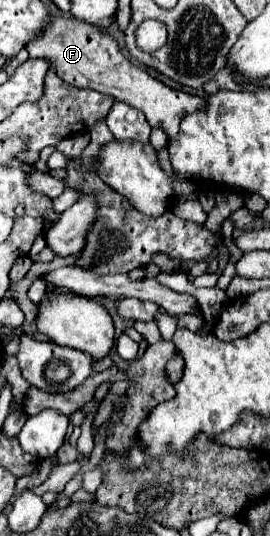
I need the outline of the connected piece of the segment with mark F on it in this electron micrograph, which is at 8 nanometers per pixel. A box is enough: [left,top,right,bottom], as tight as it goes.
[25,17,203,139]

